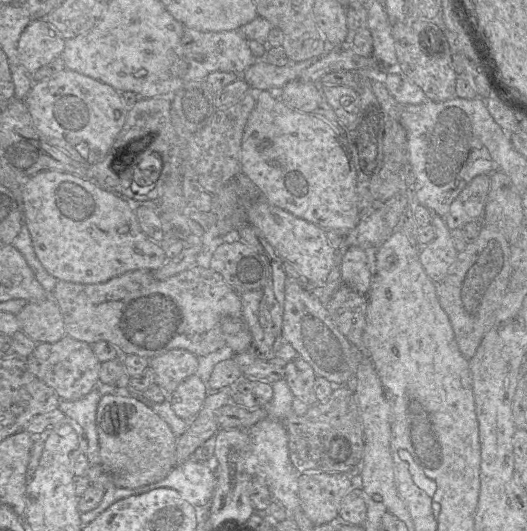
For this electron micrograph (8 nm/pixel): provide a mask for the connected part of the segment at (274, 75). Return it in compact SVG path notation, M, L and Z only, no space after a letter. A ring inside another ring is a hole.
M312 57L304 61L290 61L284 66L276 66L259 61L247 68L239 78L243 78L252 89L268 90L282 88L288 82L297 79L300 74L320 57Z

